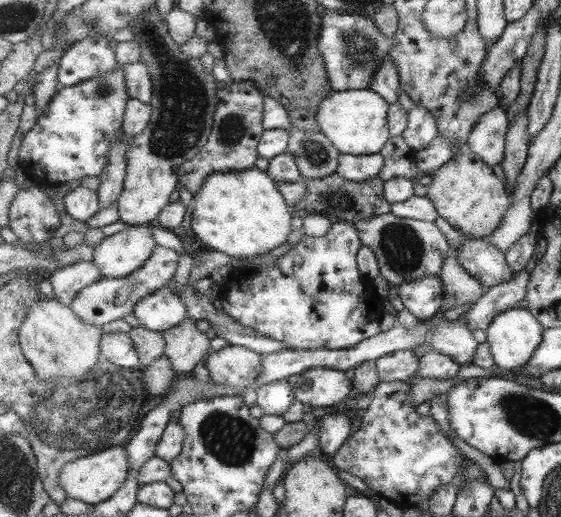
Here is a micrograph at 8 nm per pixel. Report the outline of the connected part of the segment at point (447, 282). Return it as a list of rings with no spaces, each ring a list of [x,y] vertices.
[[[454,248],[449,249],[449,257],[440,275],[445,288],[445,304],[443,310],[459,309],[461,305],[470,305],[481,299],[486,288],[479,279],[472,277],[458,261],[458,253]]]

